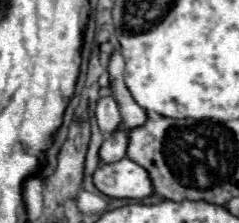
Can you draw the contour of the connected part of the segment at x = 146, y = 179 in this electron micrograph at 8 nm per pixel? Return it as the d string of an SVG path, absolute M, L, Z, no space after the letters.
M130 158L100 164L94 172L94 184L110 198L144 200L154 192L150 174Z

